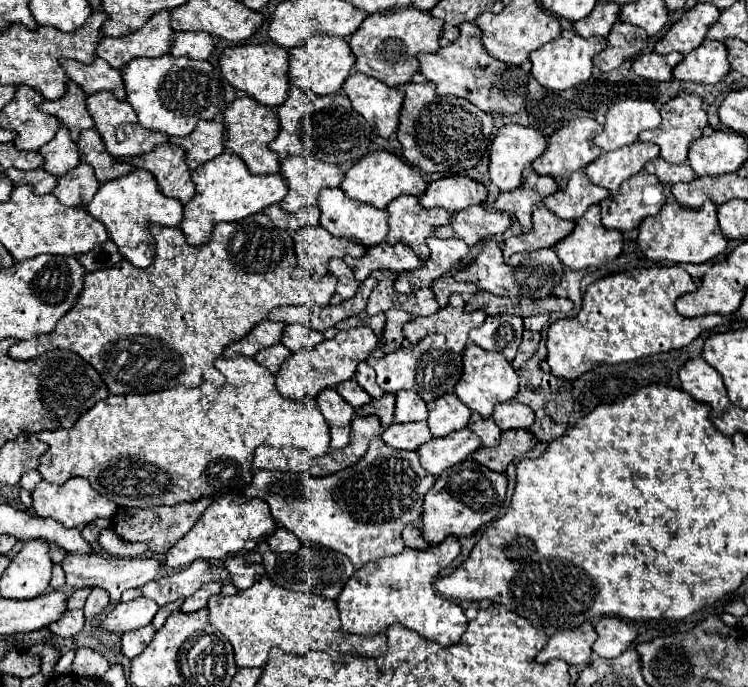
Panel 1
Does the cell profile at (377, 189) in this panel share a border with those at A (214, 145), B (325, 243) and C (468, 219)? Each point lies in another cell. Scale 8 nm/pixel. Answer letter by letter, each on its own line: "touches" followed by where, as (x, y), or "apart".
A: apart
B: apart
C: apart

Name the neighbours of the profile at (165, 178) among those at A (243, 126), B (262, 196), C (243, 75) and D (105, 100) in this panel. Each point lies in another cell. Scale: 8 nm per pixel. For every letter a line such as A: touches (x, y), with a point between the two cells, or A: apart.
A: apart
B: touches (194, 188)
C: apart
D: touches (150, 150)

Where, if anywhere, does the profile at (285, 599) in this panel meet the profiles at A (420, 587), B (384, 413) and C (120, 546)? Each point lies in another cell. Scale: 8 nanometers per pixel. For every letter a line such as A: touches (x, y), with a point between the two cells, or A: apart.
A: touches (346, 632)
B: apart
C: apart

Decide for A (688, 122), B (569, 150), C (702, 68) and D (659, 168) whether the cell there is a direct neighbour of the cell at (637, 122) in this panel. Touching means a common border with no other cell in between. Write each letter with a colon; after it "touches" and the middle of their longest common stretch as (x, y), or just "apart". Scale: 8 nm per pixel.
A: touches (654, 128)
B: touches (594, 138)
C: apart
D: apart

